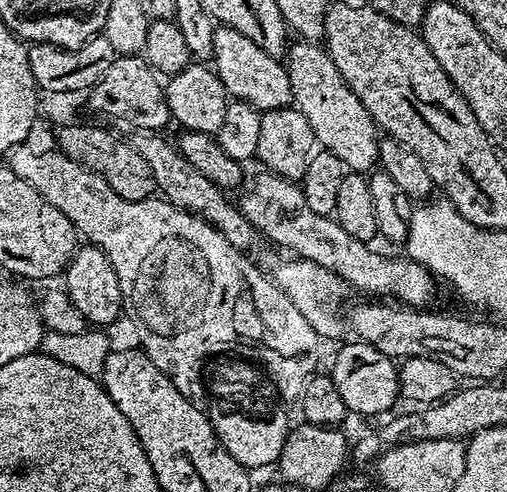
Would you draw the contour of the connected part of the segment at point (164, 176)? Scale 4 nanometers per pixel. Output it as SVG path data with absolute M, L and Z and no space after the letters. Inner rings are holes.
M147 132L144 134L134 135L131 143L135 150L145 154L147 166L151 166L153 171L153 183L156 191L160 193L169 203L181 208L184 212L191 212L195 216L200 216L202 220L213 225L218 232L227 238L227 242L233 248L249 250L256 240L259 240L259 233L253 229L251 222L241 213L240 207L228 200L226 193L215 182L207 182L191 162L187 162L177 151L172 143L169 144L164 140L161 132Z

